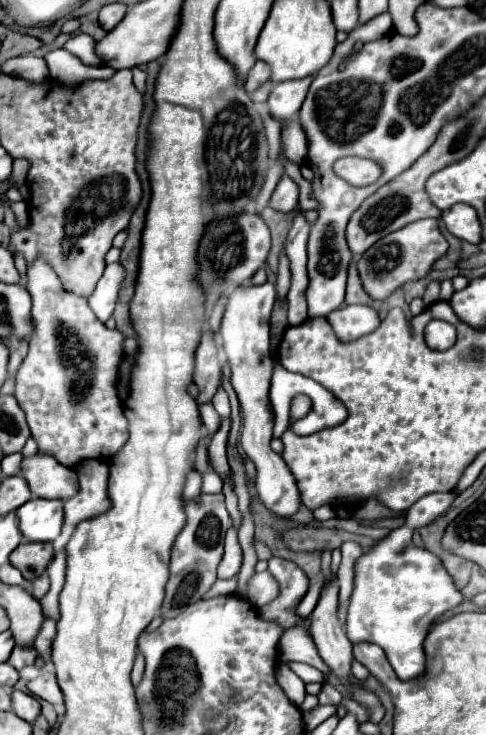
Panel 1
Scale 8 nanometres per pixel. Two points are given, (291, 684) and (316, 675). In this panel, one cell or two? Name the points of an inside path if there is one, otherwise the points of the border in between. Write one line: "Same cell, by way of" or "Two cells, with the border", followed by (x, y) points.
Two cells, with the border (286, 663), (286, 666), (288, 666), (288, 668), (290, 668), (290, 670), (292, 670), (294, 674), (297, 674), (304, 681), (304, 683), (306, 683)

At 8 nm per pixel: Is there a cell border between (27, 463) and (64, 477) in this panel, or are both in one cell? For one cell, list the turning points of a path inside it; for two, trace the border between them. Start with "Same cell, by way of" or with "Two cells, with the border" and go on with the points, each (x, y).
Same cell, by way of (47, 468)

